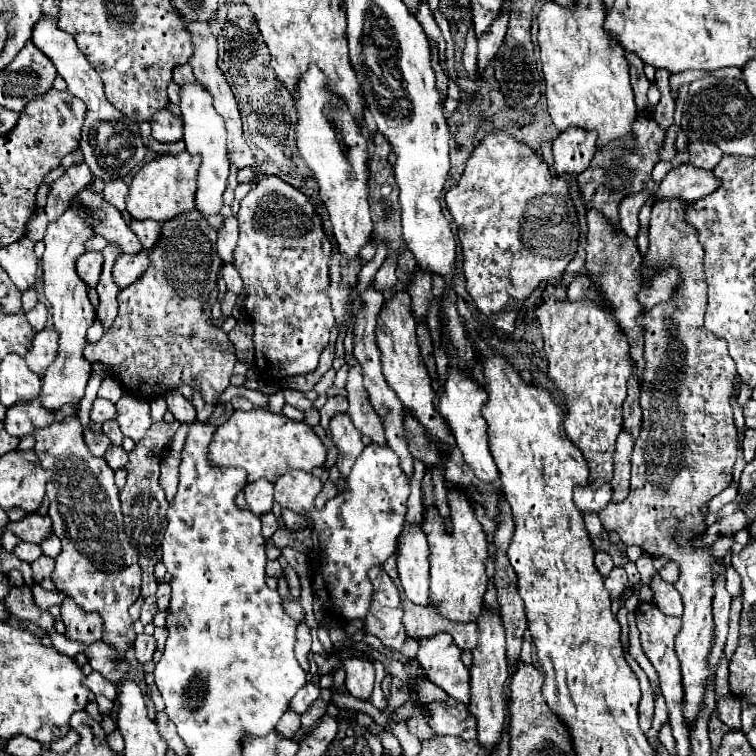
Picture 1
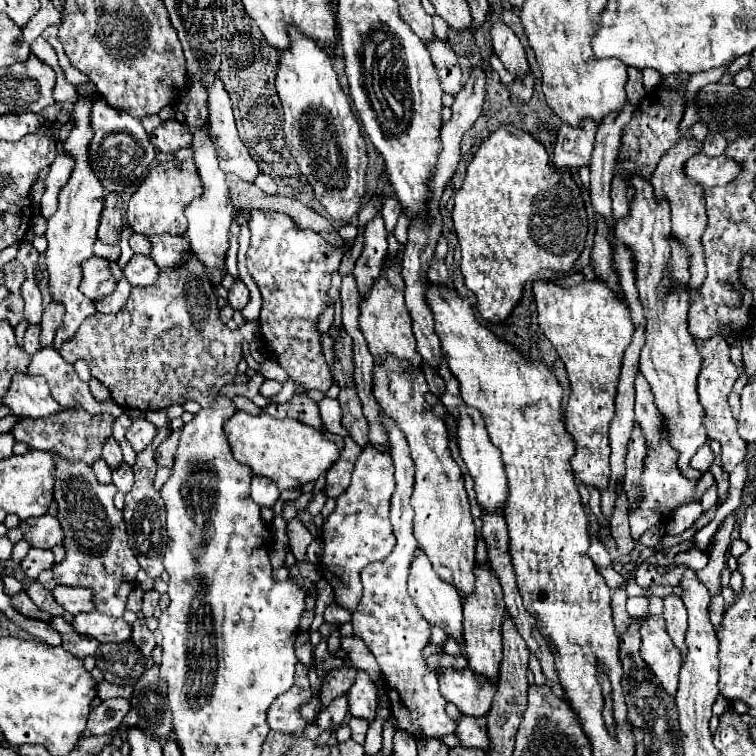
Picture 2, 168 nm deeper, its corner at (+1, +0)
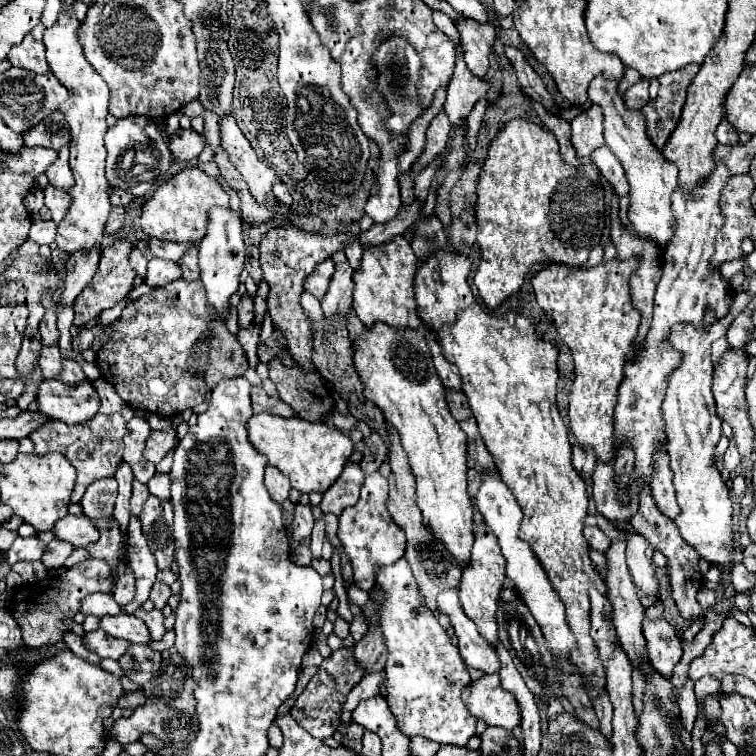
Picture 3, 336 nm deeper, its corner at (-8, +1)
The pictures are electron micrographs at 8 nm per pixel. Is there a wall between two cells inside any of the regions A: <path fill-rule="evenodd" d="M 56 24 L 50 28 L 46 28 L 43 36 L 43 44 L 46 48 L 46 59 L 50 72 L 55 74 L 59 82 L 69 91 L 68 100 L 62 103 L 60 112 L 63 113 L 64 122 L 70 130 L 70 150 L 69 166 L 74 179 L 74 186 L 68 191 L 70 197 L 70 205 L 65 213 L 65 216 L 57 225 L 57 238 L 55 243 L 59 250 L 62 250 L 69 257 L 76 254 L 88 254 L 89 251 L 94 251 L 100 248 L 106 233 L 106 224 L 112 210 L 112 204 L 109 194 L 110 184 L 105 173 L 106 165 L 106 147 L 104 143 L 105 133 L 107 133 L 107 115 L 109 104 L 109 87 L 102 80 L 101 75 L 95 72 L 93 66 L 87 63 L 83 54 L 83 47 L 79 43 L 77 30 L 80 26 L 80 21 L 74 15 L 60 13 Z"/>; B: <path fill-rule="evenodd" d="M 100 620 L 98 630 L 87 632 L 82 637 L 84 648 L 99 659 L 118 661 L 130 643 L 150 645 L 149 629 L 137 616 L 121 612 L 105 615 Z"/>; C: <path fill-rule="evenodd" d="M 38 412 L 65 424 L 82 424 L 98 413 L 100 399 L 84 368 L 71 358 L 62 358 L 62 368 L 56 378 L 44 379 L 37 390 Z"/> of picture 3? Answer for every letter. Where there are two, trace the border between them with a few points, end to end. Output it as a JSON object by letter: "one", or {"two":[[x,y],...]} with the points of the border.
{"A":"one","B":{"two":[[99,629],[103,629],[110,635],[120,637],[129,643]]},"C":{"two":[[55,379],[68,385],[78,385],[90,380]]}}

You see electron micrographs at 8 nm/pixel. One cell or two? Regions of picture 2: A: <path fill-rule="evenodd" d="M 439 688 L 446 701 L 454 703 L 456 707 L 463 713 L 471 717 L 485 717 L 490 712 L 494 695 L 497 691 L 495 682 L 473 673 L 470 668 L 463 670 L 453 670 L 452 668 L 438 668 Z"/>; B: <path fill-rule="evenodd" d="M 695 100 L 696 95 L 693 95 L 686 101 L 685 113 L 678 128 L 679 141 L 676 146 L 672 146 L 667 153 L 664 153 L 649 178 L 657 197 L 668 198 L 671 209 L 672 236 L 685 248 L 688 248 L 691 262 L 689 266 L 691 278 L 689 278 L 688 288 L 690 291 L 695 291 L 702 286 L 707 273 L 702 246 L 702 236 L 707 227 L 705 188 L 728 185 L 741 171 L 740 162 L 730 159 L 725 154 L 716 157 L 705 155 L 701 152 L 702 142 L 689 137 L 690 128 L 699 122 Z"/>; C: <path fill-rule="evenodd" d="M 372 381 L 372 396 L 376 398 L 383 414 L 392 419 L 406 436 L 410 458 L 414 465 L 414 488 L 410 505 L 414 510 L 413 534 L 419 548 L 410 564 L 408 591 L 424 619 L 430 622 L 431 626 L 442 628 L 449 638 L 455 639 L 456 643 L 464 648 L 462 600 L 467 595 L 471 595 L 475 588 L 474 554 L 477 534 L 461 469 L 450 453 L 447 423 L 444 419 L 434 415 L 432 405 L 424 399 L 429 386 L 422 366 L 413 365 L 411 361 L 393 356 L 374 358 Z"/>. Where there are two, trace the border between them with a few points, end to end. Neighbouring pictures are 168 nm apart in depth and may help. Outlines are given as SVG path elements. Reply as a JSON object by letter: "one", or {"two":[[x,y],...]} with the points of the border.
{"A":"one","B":{"two":[[700,152],[696,152],[687,159],[683,170],[690,179],[704,188]]},"C":{"two":[[418,549],[426,555],[433,570],[450,583],[462,598]]}}

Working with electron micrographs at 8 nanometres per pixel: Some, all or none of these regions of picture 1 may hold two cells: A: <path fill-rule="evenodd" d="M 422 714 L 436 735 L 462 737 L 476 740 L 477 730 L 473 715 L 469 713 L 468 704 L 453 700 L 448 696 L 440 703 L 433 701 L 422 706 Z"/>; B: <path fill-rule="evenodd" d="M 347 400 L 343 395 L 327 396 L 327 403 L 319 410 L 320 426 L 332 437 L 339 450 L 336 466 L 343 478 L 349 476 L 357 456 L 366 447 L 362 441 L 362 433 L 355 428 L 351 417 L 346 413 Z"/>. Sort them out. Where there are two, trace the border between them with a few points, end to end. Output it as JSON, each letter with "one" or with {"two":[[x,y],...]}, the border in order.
{"A":"one","B":{"two":[[345,412],[337,412],[330,419],[328,433]]}}

